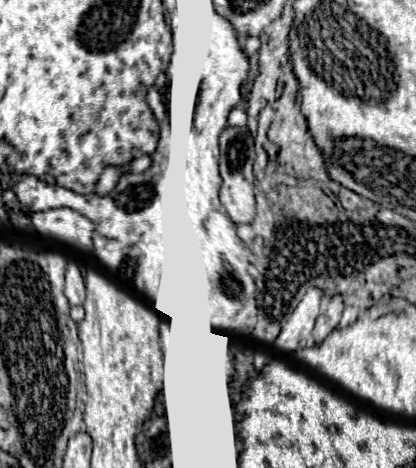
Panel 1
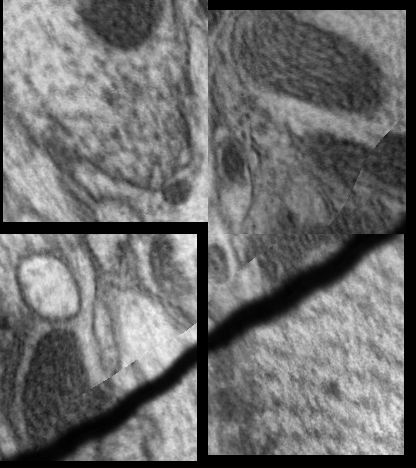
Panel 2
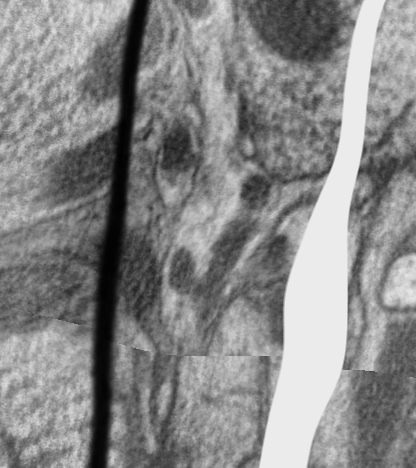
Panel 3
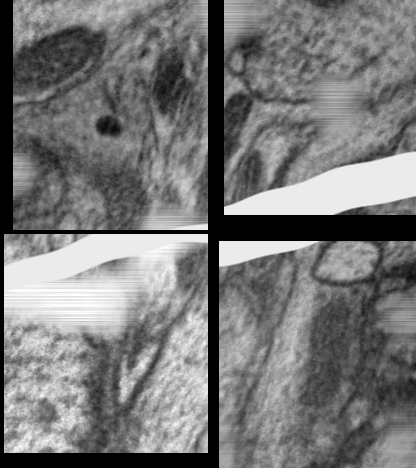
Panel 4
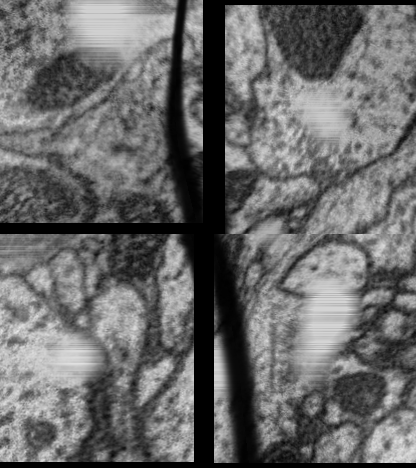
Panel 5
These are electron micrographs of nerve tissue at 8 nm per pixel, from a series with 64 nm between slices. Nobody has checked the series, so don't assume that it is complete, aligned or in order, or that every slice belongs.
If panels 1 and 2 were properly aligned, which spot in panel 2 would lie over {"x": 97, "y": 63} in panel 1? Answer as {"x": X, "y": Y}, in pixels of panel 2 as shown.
{"x": 120, "y": 54}

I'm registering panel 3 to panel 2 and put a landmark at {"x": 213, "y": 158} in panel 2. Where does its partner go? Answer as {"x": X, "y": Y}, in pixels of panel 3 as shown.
{"x": 200, "y": 132}

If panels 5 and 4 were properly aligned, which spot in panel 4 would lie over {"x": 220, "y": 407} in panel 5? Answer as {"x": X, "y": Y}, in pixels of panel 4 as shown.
{"x": 170, "y": 412}

